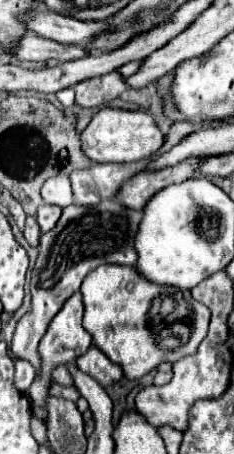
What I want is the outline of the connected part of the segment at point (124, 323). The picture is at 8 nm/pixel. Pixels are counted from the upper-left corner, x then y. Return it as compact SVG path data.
M99 266L95 272L89 272L81 284L85 304L83 326L93 336L93 344L103 350L111 362L123 368L127 380L143 378L161 362L173 364L183 356L195 354L201 340L207 336L211 312L193 298L185 298L191 306L191 316L189 322L185 320L185 328L181 328L181 332L155 332L157 324L151 322L151 306L163 292L167 292L163 286L147 282L133 266Z

